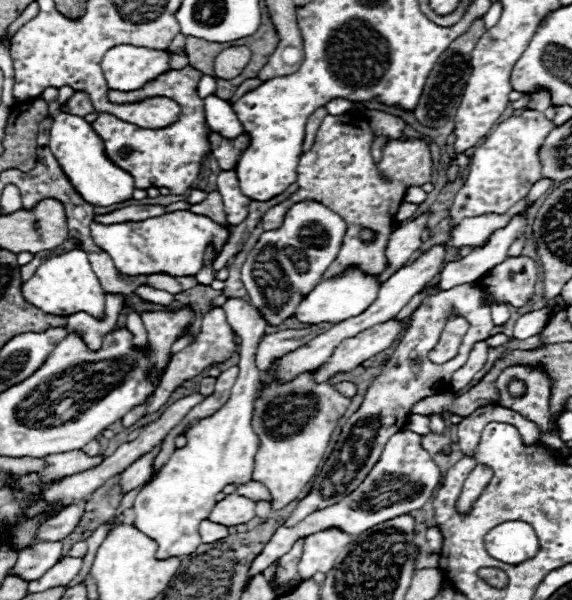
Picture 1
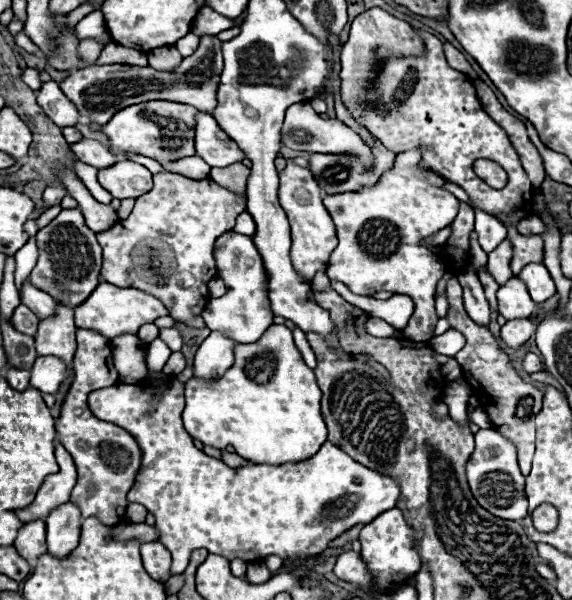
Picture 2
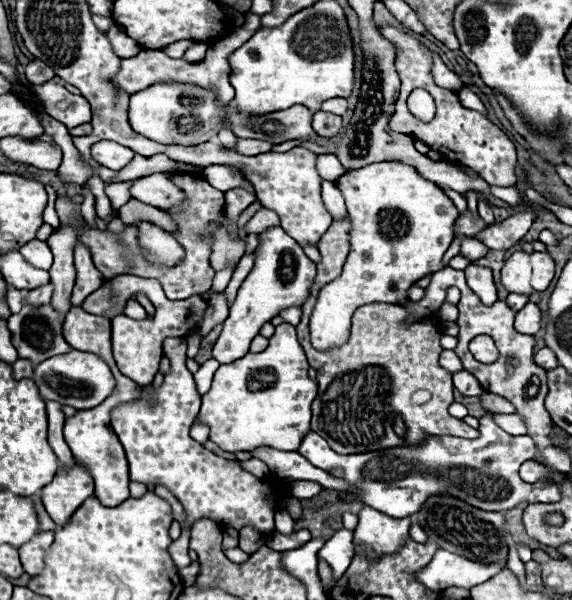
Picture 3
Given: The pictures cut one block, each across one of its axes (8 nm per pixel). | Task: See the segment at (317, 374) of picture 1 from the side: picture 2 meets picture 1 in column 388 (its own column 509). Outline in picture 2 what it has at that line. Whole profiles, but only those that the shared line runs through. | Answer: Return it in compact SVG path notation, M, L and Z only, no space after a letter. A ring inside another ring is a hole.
M508 320L506 326L502 326L502 340L510 348L520 348L530 336L534 336L536 324L528 320Z

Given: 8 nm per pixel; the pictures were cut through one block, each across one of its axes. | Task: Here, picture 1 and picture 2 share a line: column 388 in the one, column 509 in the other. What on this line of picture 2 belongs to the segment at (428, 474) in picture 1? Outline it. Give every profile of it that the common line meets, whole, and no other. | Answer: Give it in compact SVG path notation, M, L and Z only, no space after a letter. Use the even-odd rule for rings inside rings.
M494 428L476 432L476 448L466 464L466 478L474 498L482 508L504 520L522 520L526 516L528 500L524 496L524 476L518 468L516 446L500 436Z

